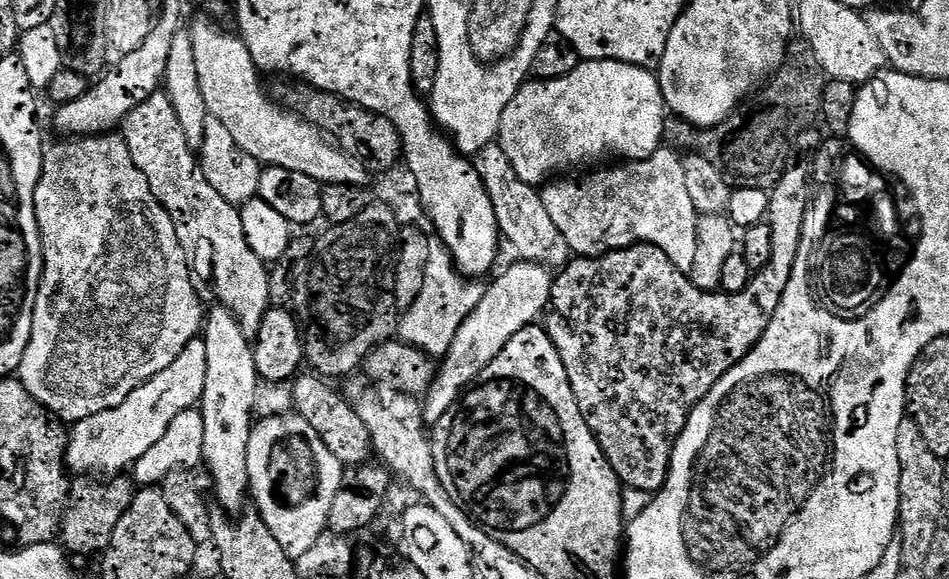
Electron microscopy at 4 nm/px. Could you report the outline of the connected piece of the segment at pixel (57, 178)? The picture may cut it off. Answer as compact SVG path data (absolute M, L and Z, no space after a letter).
M123 135L81 136L79 138L60 138L57 140L57 144L49 143L47 147L45 147L42 174L38 178L38 186L34 190L34 210L36 211L38 226L40 227L40 237L42 238L44 269L42 270L42 278L40 279L38 298L34 306L34 322L32 323L30 342L26 348L26 354L20 363L18 378L23 382L27 392L29 392L45 410L51 412L53 416L57 416L59 420L75 422L90 418L94 414L102 414L102 410L110 410L114 406L122 406L122 402L126 402L126 398L130 398L130 394L135 388L142 386L150 378L154 378L154 374L166 370L166 366L170 366L170 362L174 362L174 358L178 358L178 354L182 354L182 350L186 350L188 343L201 335L202 329L206 323L206 308L200 305L203 304L202 298L196 293L194 286L190 282L190 270L186 262L186 254L182 250L182 242L178 242L178 234L174 230L174 222L170 218L170 214L167 210L158 202L158 198L154 198L154 190L150 190L150 182L146 182L146 174L142 174L142 170L138 170L138 166L134 166L134 158L130 158L130 150L126 146Z

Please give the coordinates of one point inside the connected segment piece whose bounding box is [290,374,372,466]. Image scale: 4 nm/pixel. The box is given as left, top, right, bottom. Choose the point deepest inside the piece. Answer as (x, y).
(336, 422)

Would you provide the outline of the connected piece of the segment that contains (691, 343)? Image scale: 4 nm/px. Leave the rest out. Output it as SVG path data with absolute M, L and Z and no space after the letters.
M793 163L772 187L766 222L774 234L774 250L770 262L753 275L746 290L741 292L702 291L694 286L689 273L678 270L670 257L653 244L635 244L604 256L572 258L555 273L551 305L546 312L548 337L562 358L562 366L566 366L586 426L595 432L600 448L624 488L655 494L664 487L672 449L690 414L713 386L754 350L762 334L766 334L782 302L782 294L790 286L794 262L798 262L798 248L810 207L808 195L812 190L814 184L807 163Z

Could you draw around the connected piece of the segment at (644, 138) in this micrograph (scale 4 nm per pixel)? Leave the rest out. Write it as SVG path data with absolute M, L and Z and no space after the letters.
M585 60L578 65L578 67L557 80L537 80L535 78L529 79L518 90L518 94L514 94L514 98L510 102L510 106L506 106L506 110L502 114L502 122L500 123L500 135L498 143L503 151L506 152L507 158L510 158L510 163L514 168L518 178L523 183L528 183L533 186L543 186L553 178L559 177L567 168L576 168L579 164L592 164L588 166L596 166L601 163L607 152L613 152L614 155L620 156L616 158L623 158L625 161L630 160L645 160L650 158L659 148L662 147L663 124L666 117L666 105L664 103L664 95L660 89L659 79L649 69L639 68L637 64L627 64L626 62L618 62L617 60Z

